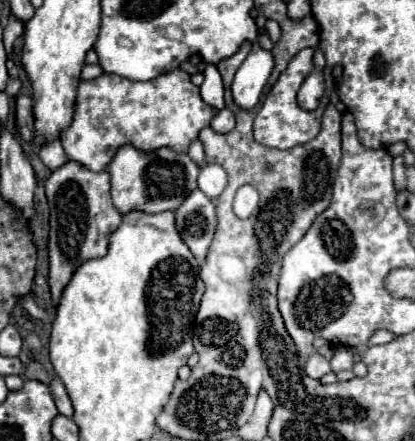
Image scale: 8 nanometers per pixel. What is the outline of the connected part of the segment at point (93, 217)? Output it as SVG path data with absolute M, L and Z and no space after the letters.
M68 161L46 179L46 197L50 205L50 293L54 305L58 303L64 287L70 283L72 273L88 259L104 257L108 251L108 237L122 223L110 199L110 177L106 171L94 173L76 161Z

